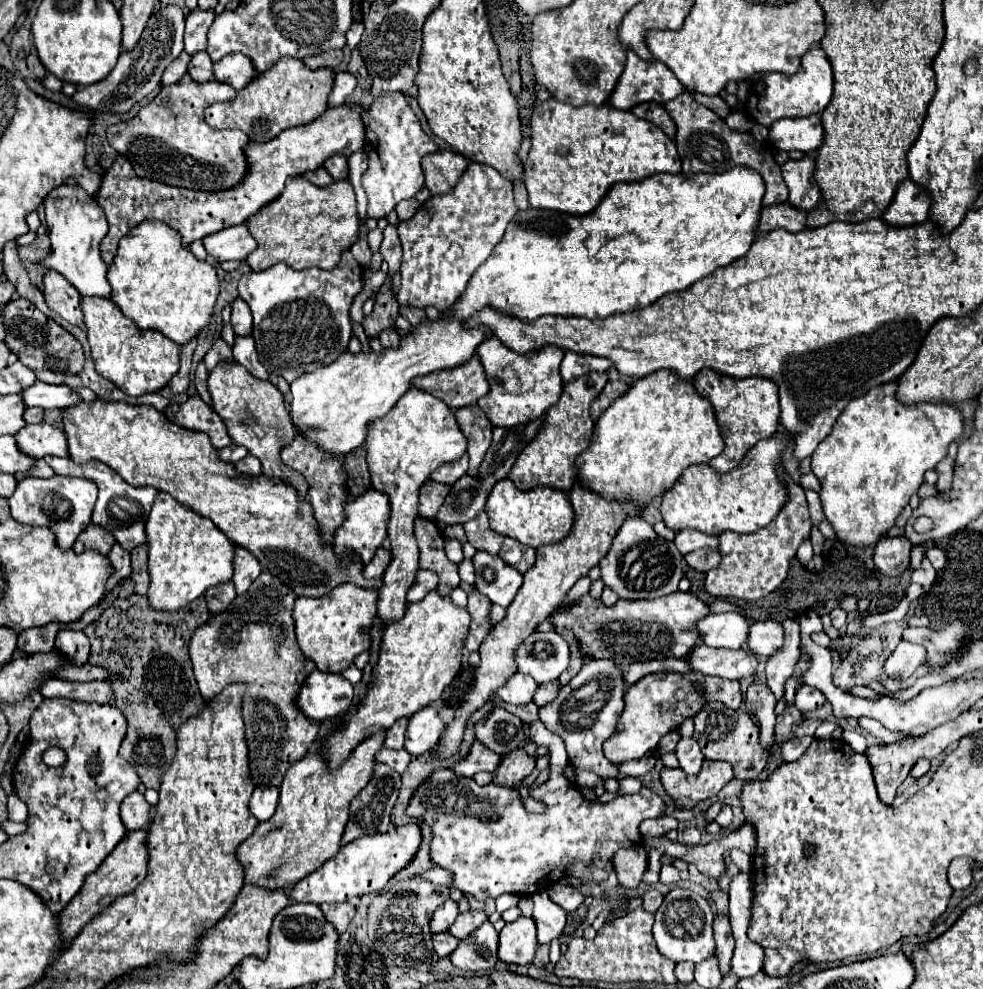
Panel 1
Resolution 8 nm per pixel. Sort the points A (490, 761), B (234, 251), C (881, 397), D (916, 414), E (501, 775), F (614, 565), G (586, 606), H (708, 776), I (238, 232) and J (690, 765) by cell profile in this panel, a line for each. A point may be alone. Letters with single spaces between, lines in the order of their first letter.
A
B I
C D
E
F
G
H
J

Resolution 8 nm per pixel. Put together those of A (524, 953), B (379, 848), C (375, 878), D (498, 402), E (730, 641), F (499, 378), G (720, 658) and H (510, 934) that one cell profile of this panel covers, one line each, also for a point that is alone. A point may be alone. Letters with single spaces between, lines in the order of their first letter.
A H
B C
D F
E
G

